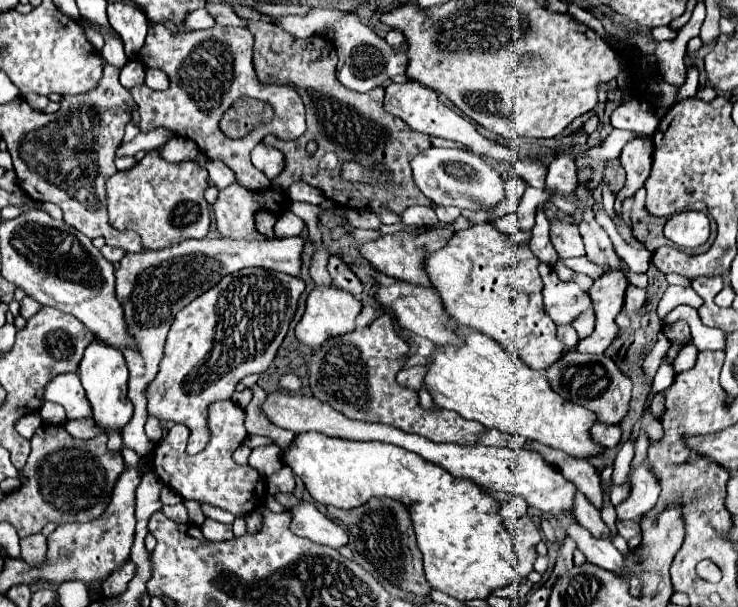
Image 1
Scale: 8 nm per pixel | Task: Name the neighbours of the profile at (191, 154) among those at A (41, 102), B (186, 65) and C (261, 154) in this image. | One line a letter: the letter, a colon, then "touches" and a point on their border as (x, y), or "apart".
A: apart
B: touches (191, 140)
C: apart

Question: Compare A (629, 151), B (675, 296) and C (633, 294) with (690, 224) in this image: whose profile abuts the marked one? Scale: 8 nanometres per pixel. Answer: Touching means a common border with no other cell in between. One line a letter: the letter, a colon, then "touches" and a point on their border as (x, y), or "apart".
A: apart
B: apart
C: apart

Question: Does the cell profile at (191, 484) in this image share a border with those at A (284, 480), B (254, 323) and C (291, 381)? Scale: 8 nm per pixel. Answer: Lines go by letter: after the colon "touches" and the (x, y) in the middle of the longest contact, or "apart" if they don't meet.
A: touches (265, 486)
B: touches (209, 429)
C: apart

